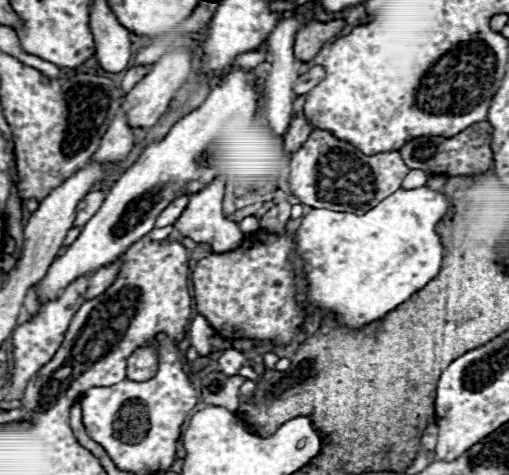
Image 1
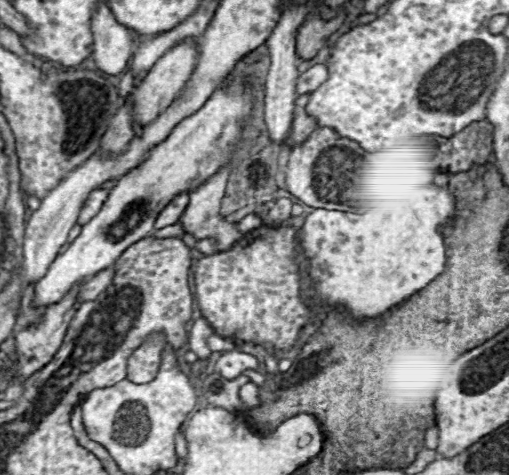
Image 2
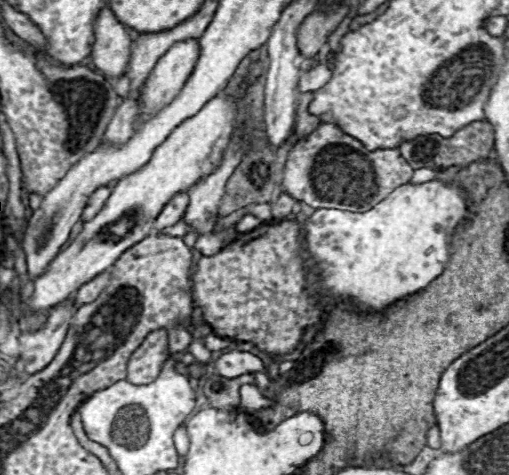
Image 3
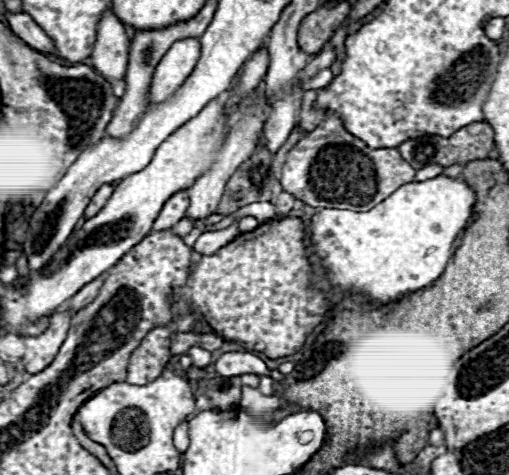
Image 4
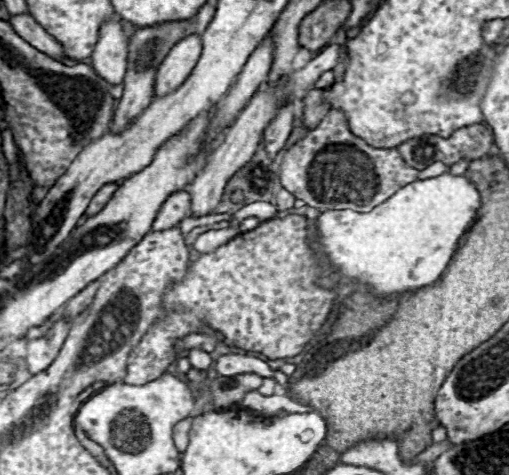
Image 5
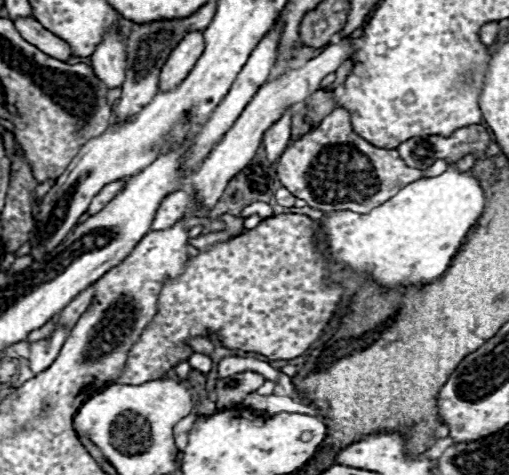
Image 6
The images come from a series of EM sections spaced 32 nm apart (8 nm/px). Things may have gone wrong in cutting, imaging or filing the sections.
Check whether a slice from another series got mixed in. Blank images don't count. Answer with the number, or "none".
none

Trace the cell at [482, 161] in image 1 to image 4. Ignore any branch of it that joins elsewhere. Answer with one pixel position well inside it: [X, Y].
[473, 142]

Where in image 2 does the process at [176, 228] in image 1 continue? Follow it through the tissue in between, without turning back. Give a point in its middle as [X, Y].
[203, 219]

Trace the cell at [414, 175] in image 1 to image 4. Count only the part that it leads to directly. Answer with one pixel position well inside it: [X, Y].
[431, 172]

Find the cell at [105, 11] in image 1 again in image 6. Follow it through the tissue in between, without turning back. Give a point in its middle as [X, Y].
[109, 60]

